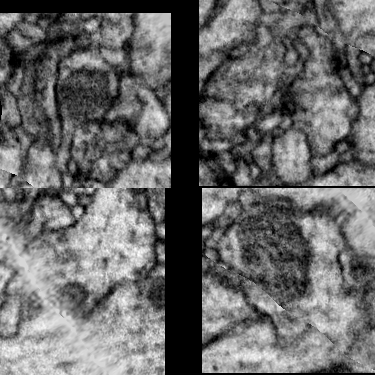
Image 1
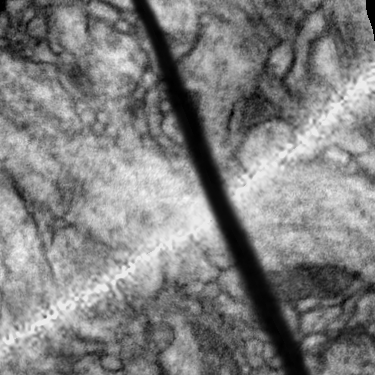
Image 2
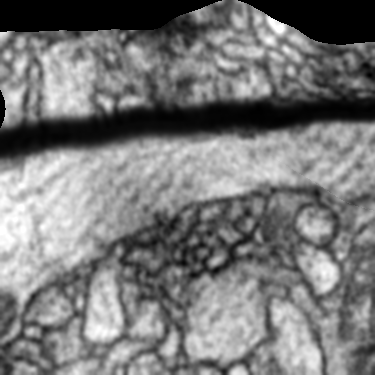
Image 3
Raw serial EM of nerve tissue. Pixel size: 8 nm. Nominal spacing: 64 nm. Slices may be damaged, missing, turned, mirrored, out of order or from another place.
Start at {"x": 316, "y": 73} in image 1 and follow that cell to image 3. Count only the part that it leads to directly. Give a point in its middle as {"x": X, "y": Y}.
{"x": 152, "y": 320}

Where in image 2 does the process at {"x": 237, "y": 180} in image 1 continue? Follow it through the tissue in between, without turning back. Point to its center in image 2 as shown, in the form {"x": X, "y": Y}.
{"x": 14, "y": 7}

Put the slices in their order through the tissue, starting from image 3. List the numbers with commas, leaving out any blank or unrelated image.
3, 2, 1

